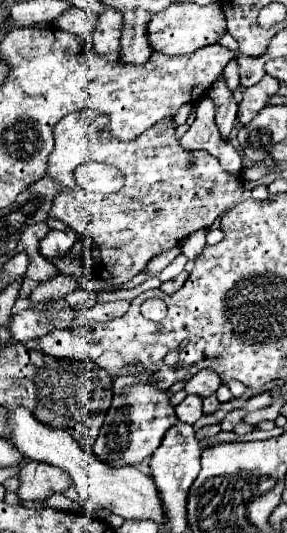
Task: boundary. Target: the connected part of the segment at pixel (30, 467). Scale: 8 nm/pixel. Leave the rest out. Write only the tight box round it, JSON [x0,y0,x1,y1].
[18,462,72,501]

